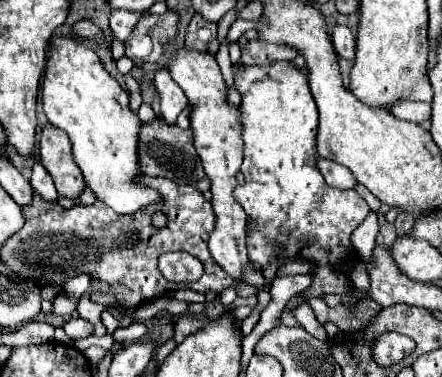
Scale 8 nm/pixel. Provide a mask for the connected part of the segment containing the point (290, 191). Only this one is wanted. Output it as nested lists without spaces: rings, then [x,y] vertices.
[[[274,61],[266,65],[236,65],[234,87],[242,95],[240,125],[242,125],[242,141],[244,157],[242,173],[246,183],[236,187],[236,199],[244,207],[246,215],[254,219],[256,227],[252,227],[248,241],[248,257],[258,265],[266,267],[276,255],[276,245],[280,253],[296,259],[308,259],[314,263],[314,283],[302,295],[306,299],[320,297],[322,293],[348,293],[350,281],[336,267],[340,261],[348,257],[356,257],[350,245],[352,231],[366,219],[370,213],[366,201],[356,193],[340,193],[336,189],[328,189],[324,185],[324,177],[320,177],[320,169],[316,167],[318,151],[316,151],[316,125],[318,113],[316,103],[312,101],[308,73],[298,69],[294,61]]]

